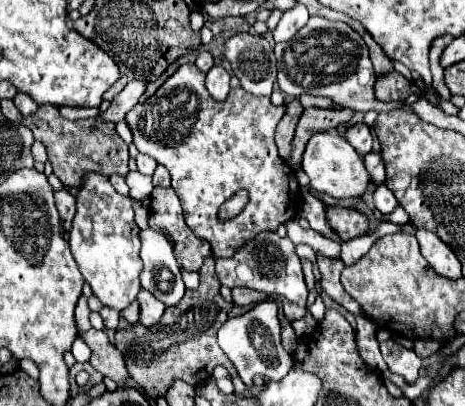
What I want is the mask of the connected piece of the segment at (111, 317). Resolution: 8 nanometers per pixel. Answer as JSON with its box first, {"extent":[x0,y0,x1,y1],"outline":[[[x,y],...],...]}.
{"extent":[99,307,119,329],"outline":[[[103,307],[99,313],[101,313],[101,317],[103,317],[107,329],[117,329],[117,321],[119,321],[119,311],[117,311],[117,309]]]}

